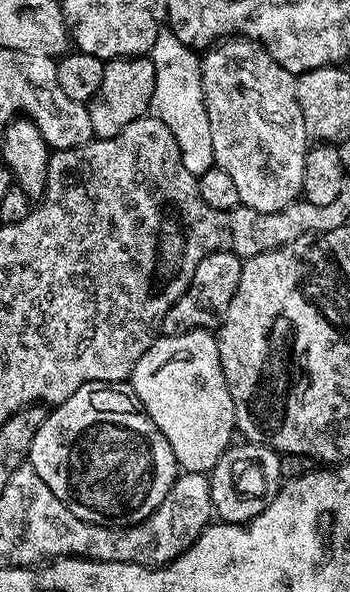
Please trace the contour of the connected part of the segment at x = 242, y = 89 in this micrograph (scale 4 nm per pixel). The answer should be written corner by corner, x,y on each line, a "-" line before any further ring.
240,35
222,39
204,50
201,57
203,99
207,119
211,119
211,147
215,151
214,166
225,169
235,182
241,204
248,209
274,213
302,196
303,167
311,148
311,138
299,111
297,77
287,71
258,41

